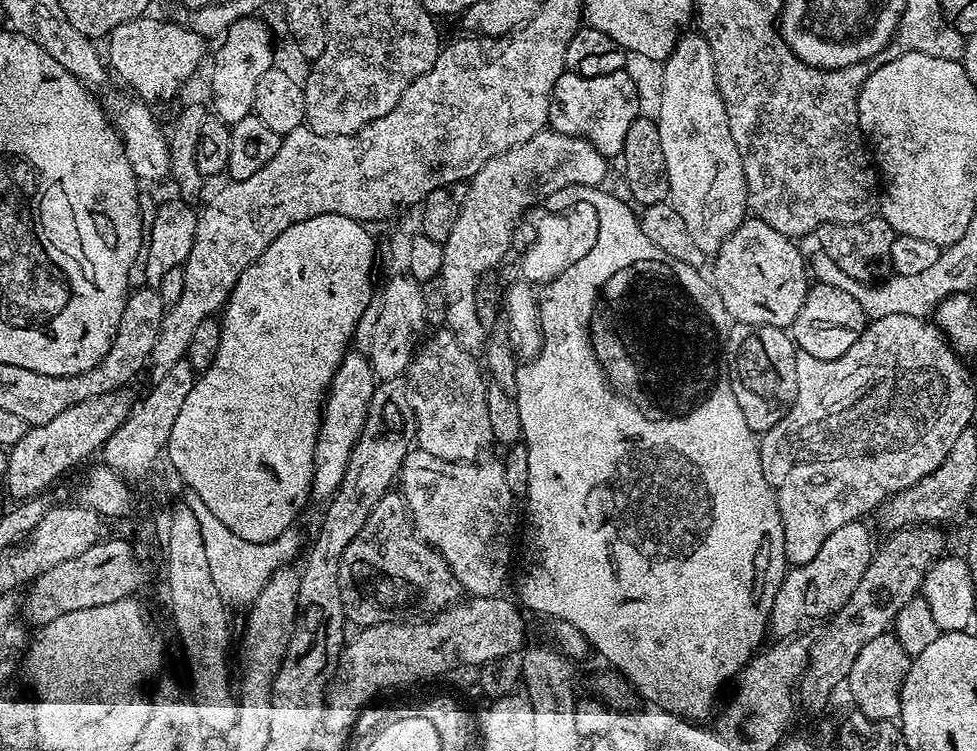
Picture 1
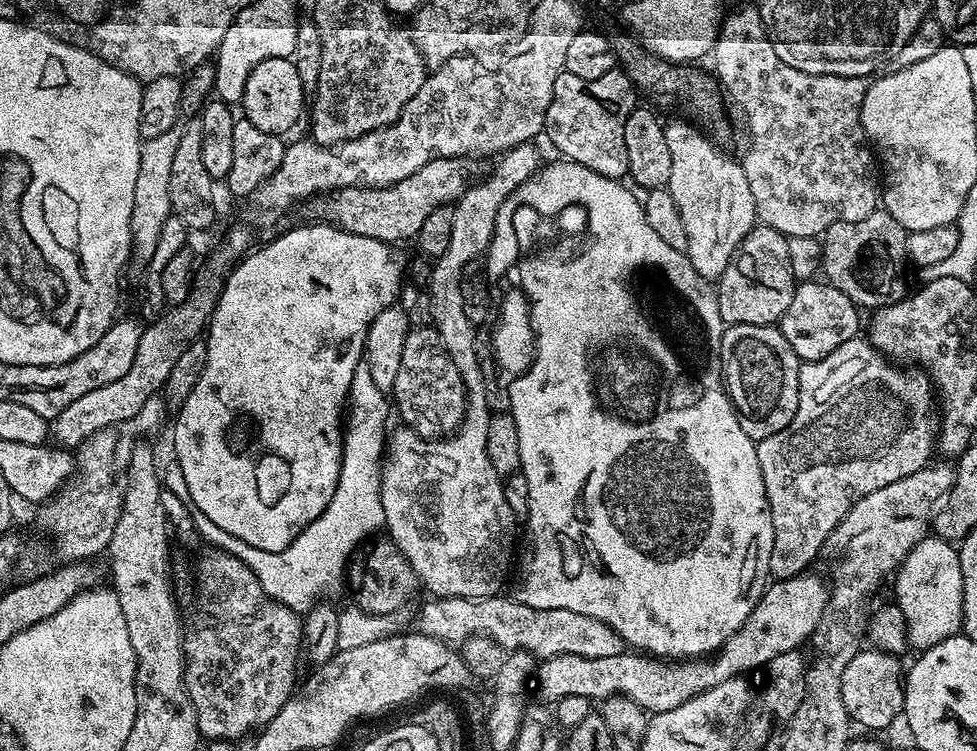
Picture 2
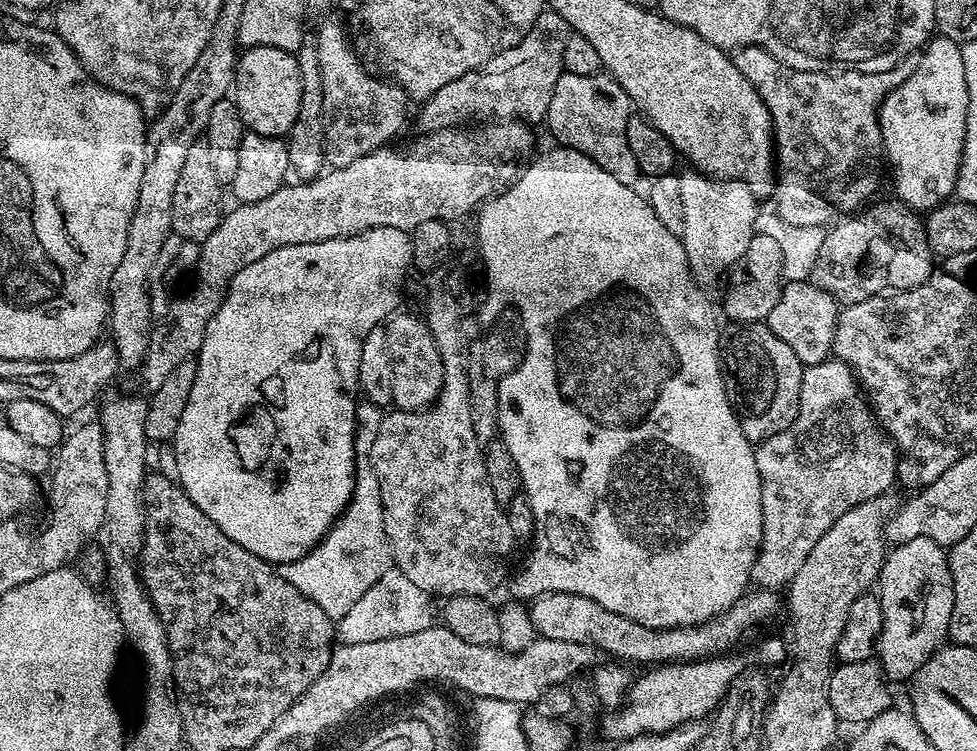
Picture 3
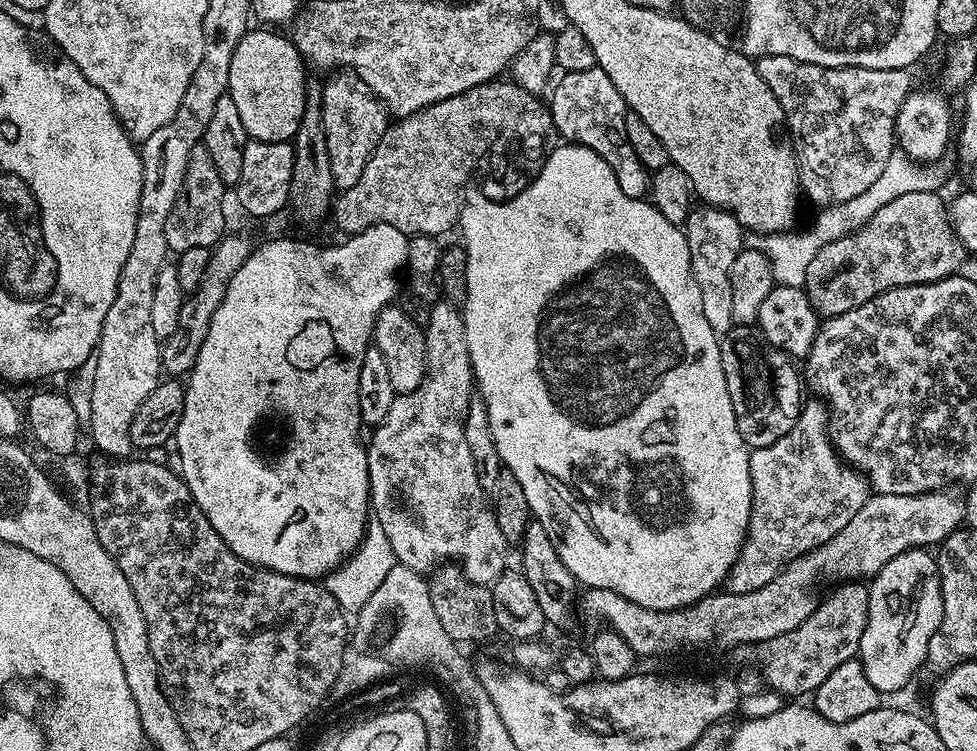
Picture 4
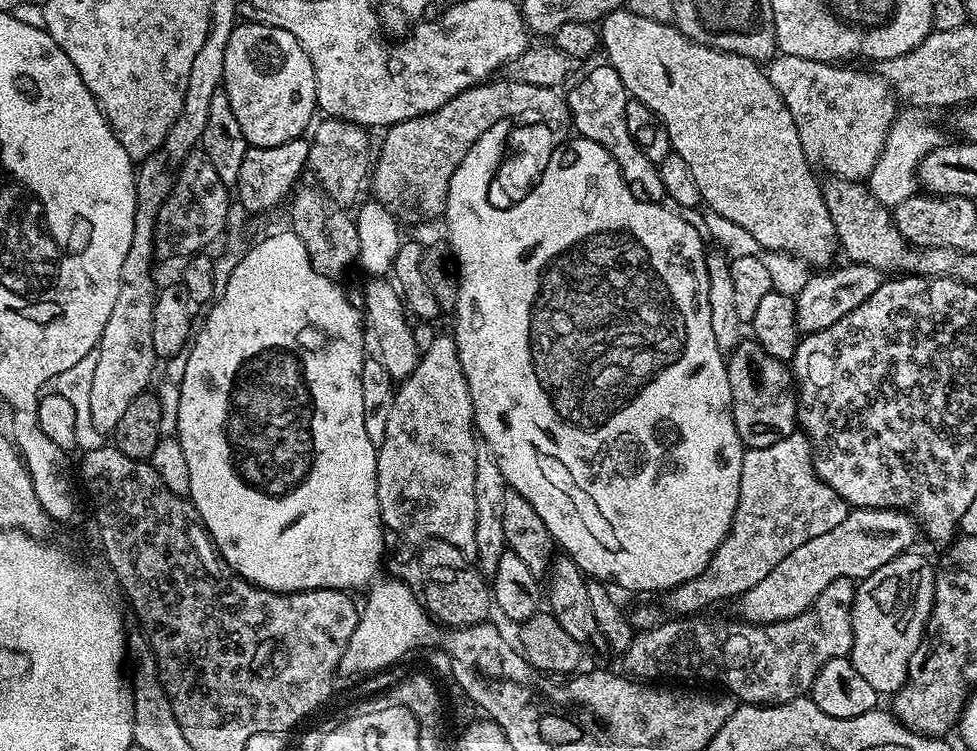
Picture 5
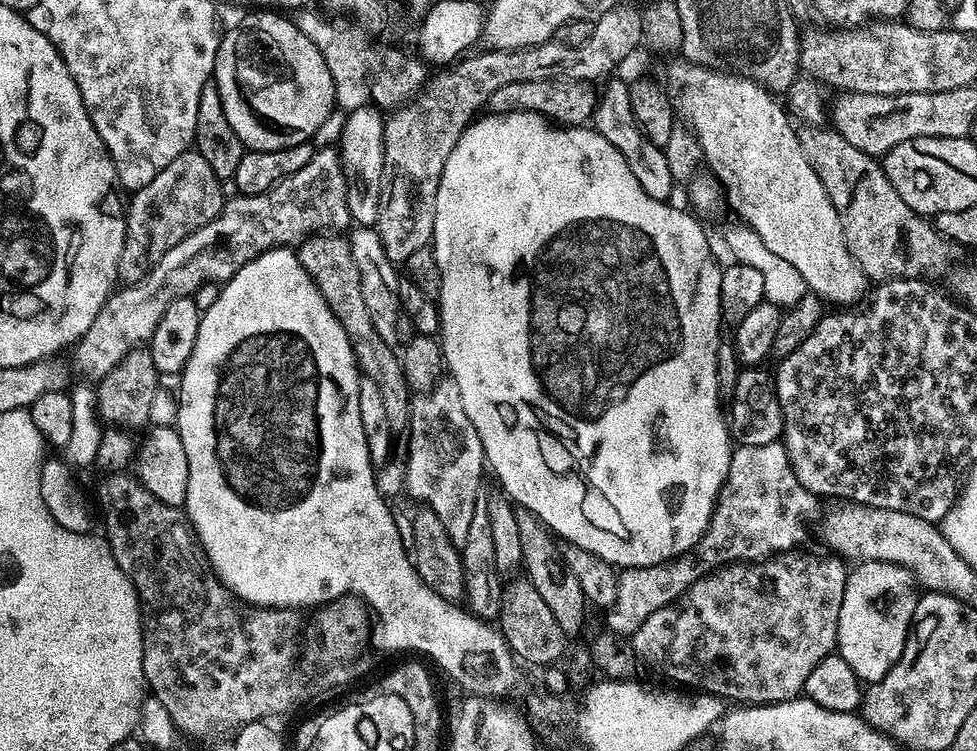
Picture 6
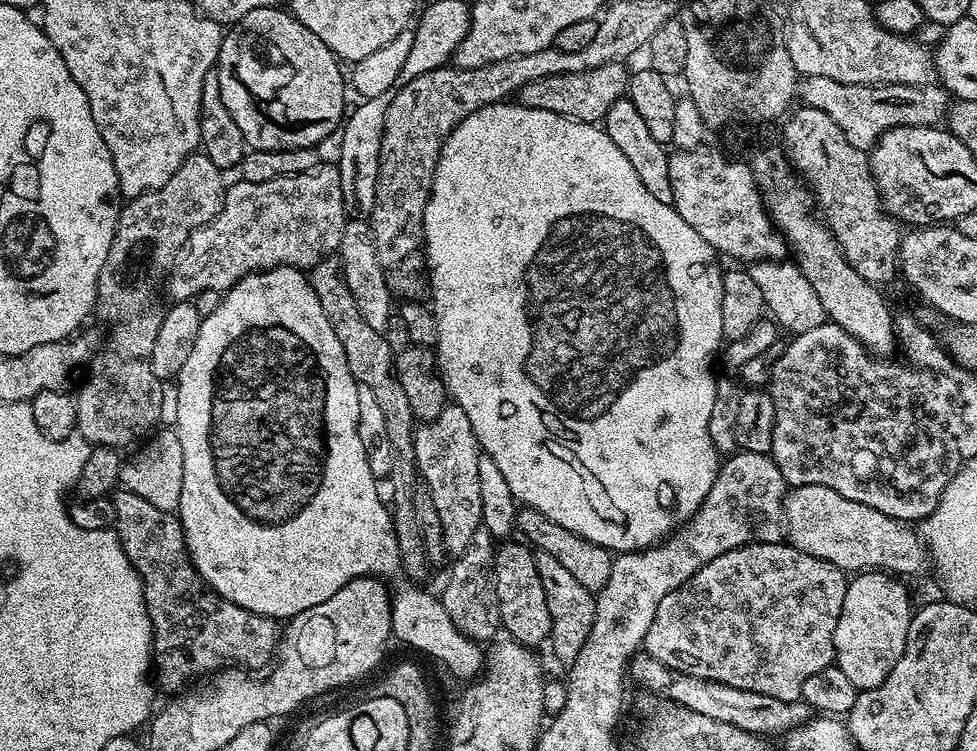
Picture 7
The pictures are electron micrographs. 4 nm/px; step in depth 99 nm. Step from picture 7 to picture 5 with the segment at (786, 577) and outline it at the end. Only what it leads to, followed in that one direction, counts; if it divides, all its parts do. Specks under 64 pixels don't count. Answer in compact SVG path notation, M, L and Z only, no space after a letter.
M838 578L834 582L830 582L830 586L826 586L826 590L822 590L822 594L818 594L818 598L812 603L812 607L805 610L802 614L798 614L792 620L783 620L777 624L749 624L747 622L739 622L740 624L727 624L724 620L700 620L704 618L670 618L666 624L664 622L657 623L654 628L645 628L637 631L633 635L630 646L622 654L624 660L623 671L629 677L635 678L640 682L656 682L659 676L677 676L680 680L696 680L701 676L704 680L717 680L721 684L723 691L727 695L735 698L737 701L746 704L759 704L767 706L770 704L785 704L791 700L799 700L807 697L812 691L812 683L818 674L818 670L822 666L826 666L826 662L830 662L834 658L842 658L848 656L852 650L852 607L854 606L854 594L856 593L857 581L850 578Z

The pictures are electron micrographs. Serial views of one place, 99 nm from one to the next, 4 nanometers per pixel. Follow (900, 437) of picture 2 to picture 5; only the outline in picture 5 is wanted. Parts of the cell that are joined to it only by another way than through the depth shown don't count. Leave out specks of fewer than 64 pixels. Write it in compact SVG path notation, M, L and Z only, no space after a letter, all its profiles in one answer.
M794 431L774 442L774 446L747 449L742 458L742 478L738 482L738 506L734 510L732 529L702 575L667 593L670 613L688 618L703 613L700 612L703 608L719 600L735 601L758 586L786 554L794 554L794 550L810 542L810 538L834 530L849 511L849 504L818 478L812 465L812 447L803 432Z

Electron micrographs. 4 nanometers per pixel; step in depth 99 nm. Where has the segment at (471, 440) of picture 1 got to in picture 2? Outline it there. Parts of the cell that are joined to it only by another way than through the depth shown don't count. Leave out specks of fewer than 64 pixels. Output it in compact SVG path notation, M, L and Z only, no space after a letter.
M413 327L409 331L391 395L394 397L395 407L400 407L400 416L404 419L401 421L405 425L412 427L422 438L438 440L459 428L464 420L468 399L462 374L458 374L458 366L454 366L454 358L450 358L435 327L427 327Z

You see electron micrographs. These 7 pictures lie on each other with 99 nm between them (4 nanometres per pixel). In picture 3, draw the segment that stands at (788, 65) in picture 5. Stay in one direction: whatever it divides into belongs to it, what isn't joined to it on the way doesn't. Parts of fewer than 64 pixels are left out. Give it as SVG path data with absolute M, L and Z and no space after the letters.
M751 46L739 49L734 59L742 78L758 90L772 119L774 152L779 160L778 179L774 184L774 211L786 222L795 225L825 227L841 214L852 214L863 209L876 192L876 175L880 172L880 160L882 164L885 155L884 139L880 133L880 107L894 89L902 86L902 82L918 70L920 52L910 53L895 68L885 72L794 70L778 62L778 58L774 58L765 48Z

